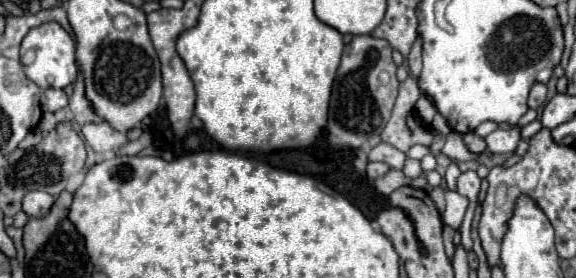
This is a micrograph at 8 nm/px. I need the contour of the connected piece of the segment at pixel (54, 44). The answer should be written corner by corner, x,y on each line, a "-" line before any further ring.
44,22
24,36
20,44
20,62
28,80
32,80
40,88
66,88
68,84
74,84
78,76
74,40
56,22

